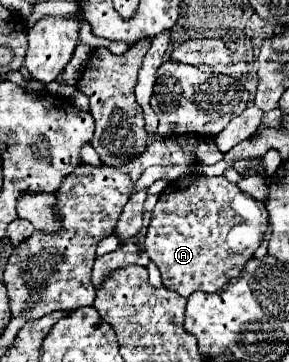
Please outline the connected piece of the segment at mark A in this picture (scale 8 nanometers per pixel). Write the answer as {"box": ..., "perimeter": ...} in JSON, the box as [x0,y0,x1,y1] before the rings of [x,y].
{"box":[145,175,267,297],"perimeter":[[[185,175],[159,195],[145,237],[145,251],[159,267],[163,285],[181,297],[193,291],[217,293],[253,257],[267,231],[267,209],[225,177]]]}

